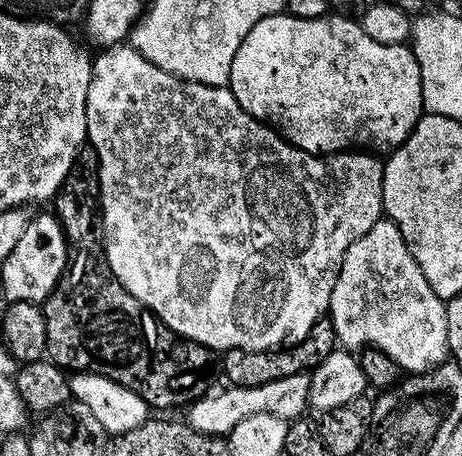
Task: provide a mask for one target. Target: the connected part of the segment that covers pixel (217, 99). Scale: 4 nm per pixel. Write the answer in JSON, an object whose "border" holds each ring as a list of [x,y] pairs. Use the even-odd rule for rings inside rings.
{"border":[[[116,45],[100,50],[98,53],[100,55],[96,54],[91,64],[91,80],[89,81],[89,97],[85,105],[85,117],[97,121],[97,113],[115,115],[115,113],[125,113],[127,107],[129,109],[137,107],[141,111],[151,109],[151,111],[183,113],[183,121],[187,119],[187,135],[191,135],[191,139],[195,139],[195,141],[187,141],[189,157],[193,159],[193,165],[197,165],[201,171],[205,171],[205,179],[203,177],[195,179],[197,185],[193,189],[195,195],[203,201],[181,201],[181,205],[167,205],[161,221],[149,219],[149,227],[155,227],[155,247],[117,247],[117,251],[115,251],[117,257],[121,257],[121,253],[125,255],[125,267],[121,269],[121,259],[115,259],[115,264],[109,268],[111,274],[115,276],[115,280],[129,294],[137,297],[139,303],[149,308],[151,314],[159,320],[162,326],[167,328],[168,332],[193,343],[204,343],[211,348],[212,352],[231,351],[234,347],[240,347],[246,351],[270,351],[282,343],[287,345],[298,343],[309,333],[309,329],[318,319],[322,319],[328,314],[331,306],[331,294],[343,264],[339,251],[319,251],[319,247],[343,247],[348,250],[349,245],[353,245],[353,241],[357,241],[365,233],[369,233],[369,229],[373,229],[375,222],[384,214],[383,177],[379,173],[370,175],[370,157],[372,158],[372,156],[367,153],[360,154],[363,156],[359,159],[359,167],[343,167],[342,161],[339,160],[342,158],[339,157],[332,158],[328,162],[322,156],[310,155],[309,152],[302,151],[301,148],[288,143],[274,127],[269,127],[259,119],[254,119],[249,113],[245,113],[245,109],[241,109],[237,97],[233,97],[230,86],[214,87],[204,83],[195,83],[192,79],[177,77],[173,73],[153,65],[153,61],[141,57],[139,50],[130,45]],[[350,183],[359,191],[347,191]]]}

